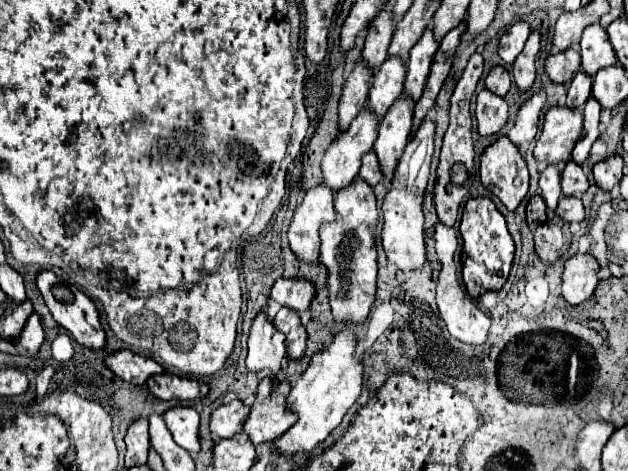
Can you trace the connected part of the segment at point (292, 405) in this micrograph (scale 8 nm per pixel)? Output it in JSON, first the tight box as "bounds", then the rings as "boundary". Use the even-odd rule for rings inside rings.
{"bounds":[276,328,362,452],"boundary":[[[348,328],[340,330],[324,350],[320,350],[308,364],[302,378],[292,386],[288,396],[288,408],[298,414],[296,424],[276,438],[280,452],[310,452],[316,444],[326,440],[326,436],[342,422],[346,410],[358,400],[362,388],[362,360],[356,356],[356,334]]]}

